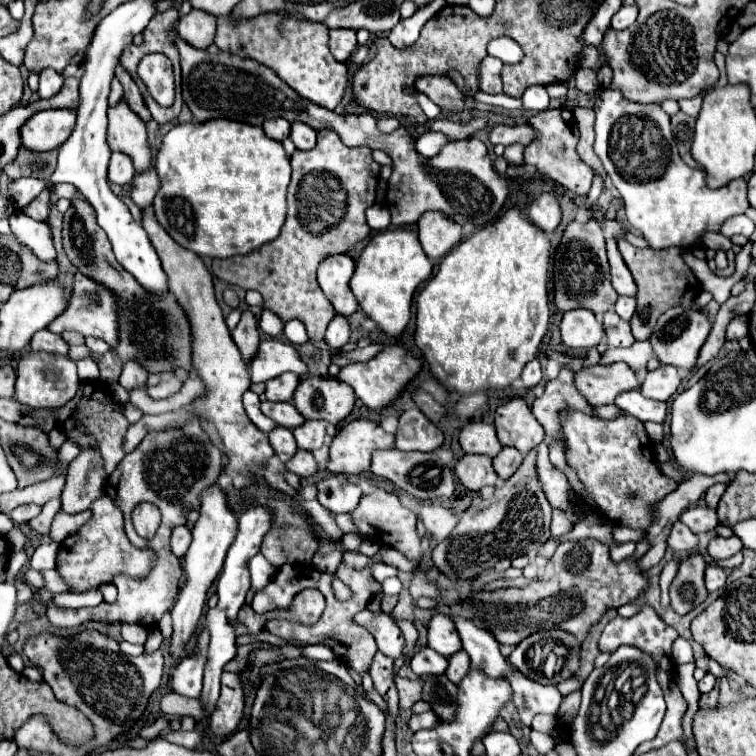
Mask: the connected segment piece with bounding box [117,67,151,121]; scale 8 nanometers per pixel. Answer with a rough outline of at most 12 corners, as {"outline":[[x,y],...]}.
{"outline":[[123,67],[117,69],[117,79],[125,89],[123,99],[131,111],[149,121],[151,113],[143,103],[137,85]]}

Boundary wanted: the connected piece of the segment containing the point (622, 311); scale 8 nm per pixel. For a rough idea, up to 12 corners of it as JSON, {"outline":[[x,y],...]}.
{"outline":[[619,297],[615,311],[629,321],[637,309],[635,297]]}

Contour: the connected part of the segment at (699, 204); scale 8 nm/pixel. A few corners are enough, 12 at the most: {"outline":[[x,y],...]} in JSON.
{"outline":[[601,89],[595,153],[649,247],[745,213],[677,153],[669,115]]}

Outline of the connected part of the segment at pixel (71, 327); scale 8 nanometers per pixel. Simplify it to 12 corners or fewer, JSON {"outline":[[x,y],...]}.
{"outline":[[81,271],[53,333],[95,335],[115,351],[119,301]]}

